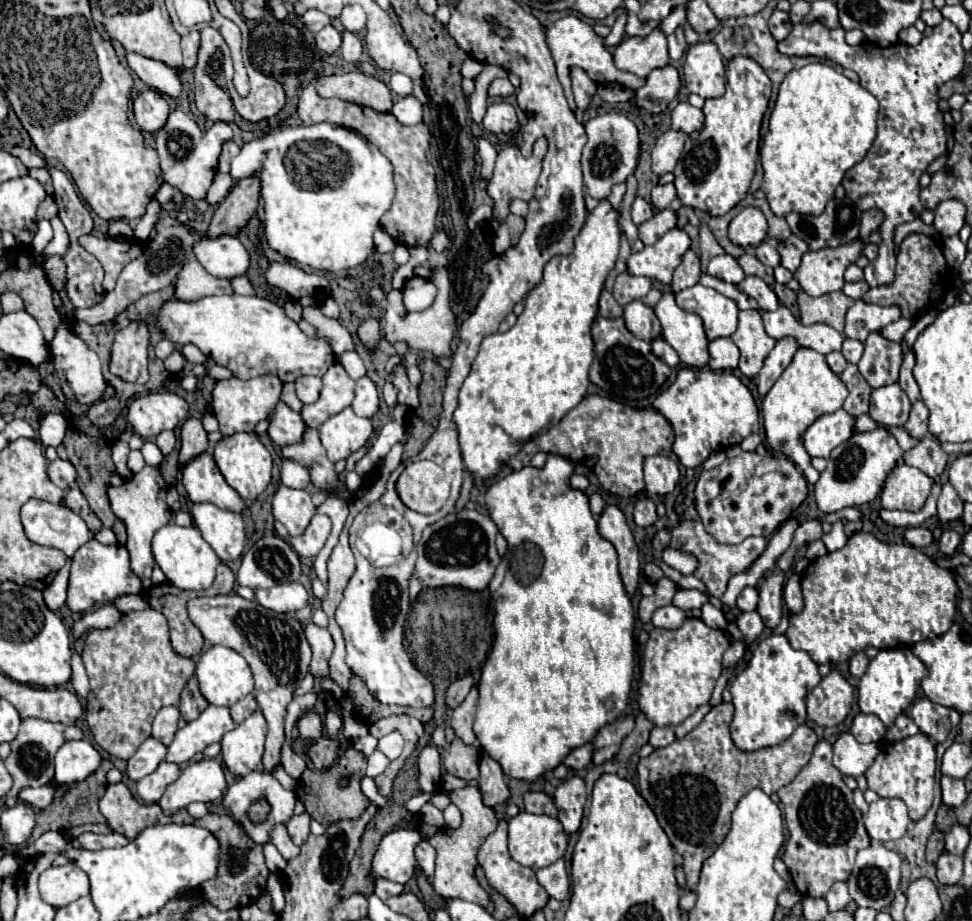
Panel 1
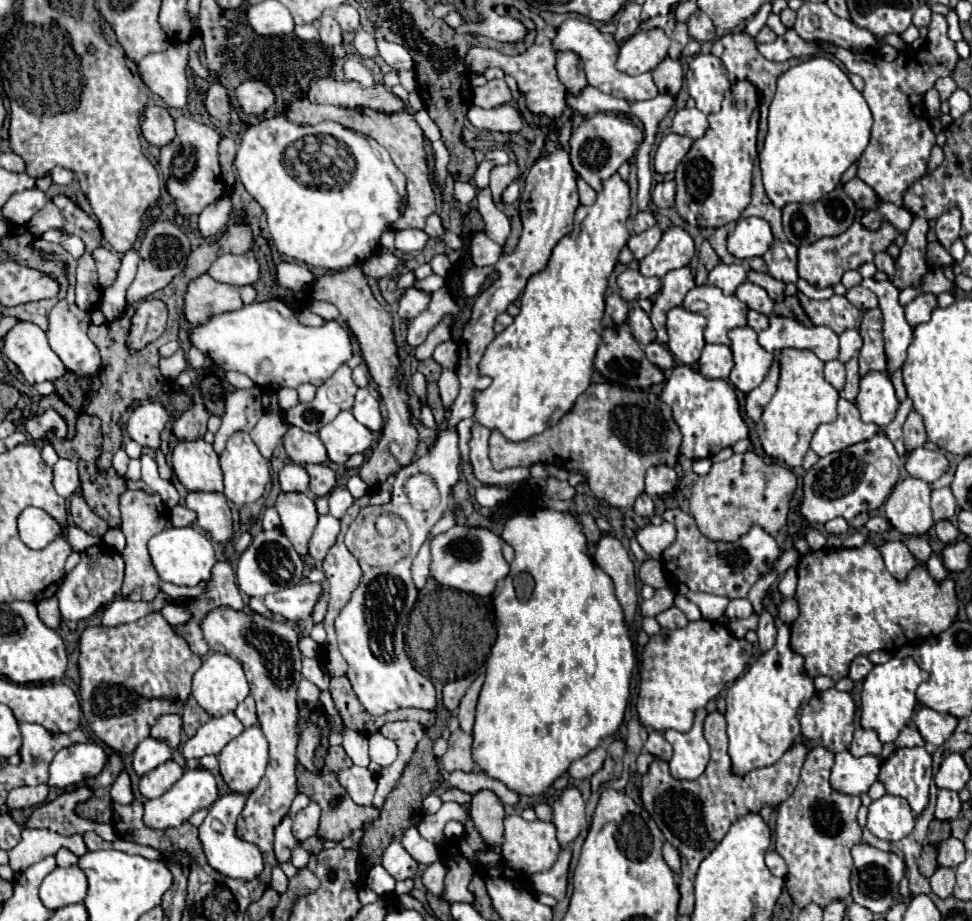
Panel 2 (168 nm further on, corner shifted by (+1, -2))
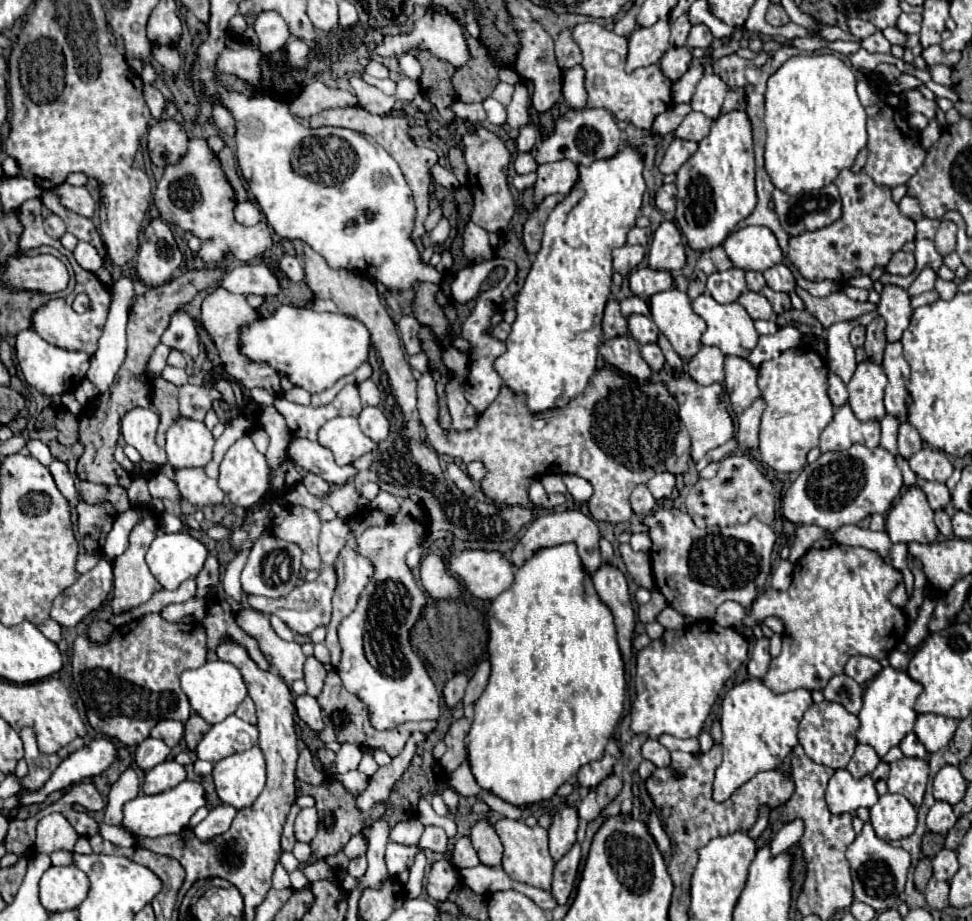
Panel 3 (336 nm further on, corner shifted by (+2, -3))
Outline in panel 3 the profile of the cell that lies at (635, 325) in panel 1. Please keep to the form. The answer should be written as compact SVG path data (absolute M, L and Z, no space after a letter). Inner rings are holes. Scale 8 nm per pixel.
M631 315L629 317L629 335L635 341L639 341L641 345L645 345L645 343L655 343L659 331L657 331L657 325L649 317Z

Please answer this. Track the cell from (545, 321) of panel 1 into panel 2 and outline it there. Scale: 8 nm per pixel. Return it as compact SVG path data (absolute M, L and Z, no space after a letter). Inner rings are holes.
M612 174L602 182L602 192L592 206L582 206L574 220L574 230L566 234L552 250L548 266L534 274L520 298L520 314L514 322L498 334L486 348L480 362L480 372L492 378L490 388L476 392L476 414L474 420L482 426L494 430L498 428L508 440L528 440L548 428L550 416L558 410L558 416L566 414L576 398L590 386L594 372L594 356L600 344L602 314L604 314L604 294L608 288L608 276L612 274L620 250L630 238L628 230L630 216L630 186L620 174Z

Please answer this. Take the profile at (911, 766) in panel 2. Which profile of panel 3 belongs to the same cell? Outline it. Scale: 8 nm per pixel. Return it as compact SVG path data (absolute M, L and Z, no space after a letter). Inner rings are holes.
M903 757L889 767L889 793L899 793L907 797L915 807L919 807L929 781L927 761L921 761L917 757Z

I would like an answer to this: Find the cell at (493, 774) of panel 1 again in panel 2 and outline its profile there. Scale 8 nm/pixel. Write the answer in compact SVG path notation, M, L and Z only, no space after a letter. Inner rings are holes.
M476 792L470 804L470 816L474 822L474 828L486 842L486 846L502 846L504 838L504 806L494 796L494 792Z

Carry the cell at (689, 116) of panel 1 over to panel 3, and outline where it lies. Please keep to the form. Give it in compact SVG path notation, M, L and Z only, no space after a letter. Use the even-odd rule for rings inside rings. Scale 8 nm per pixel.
M691 111L691 113L683 119L683 123L677 127L675 135L677 135L679 139L701 141L701 139L705 139L705 137L709 135L709 125L711 125L711 121L709 121L703 113Z

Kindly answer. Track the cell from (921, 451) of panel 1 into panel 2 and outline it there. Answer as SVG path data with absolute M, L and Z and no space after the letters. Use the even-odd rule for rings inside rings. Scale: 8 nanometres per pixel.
M916 448L906 458L906 470L910 476L920 478L930 484L948 470L948 460L942 452L928 450L928 448Z

